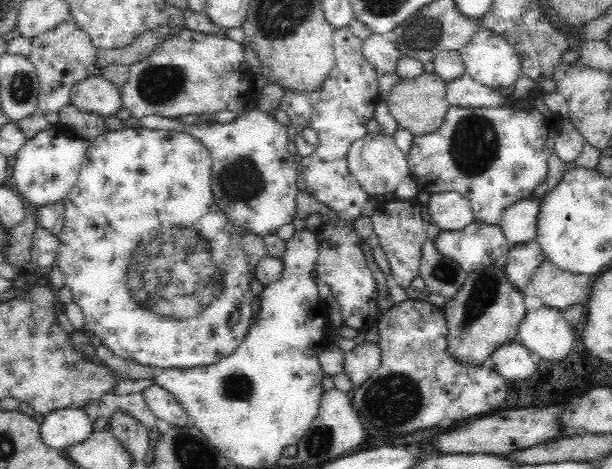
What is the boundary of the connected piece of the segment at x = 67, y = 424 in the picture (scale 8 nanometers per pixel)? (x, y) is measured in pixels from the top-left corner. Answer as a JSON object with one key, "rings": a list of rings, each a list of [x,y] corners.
{"rings":[[[57,409],[44,416],[39,430],[48,447],[66,451],[88,439],[93,432],[92,424],[82,409]]]}

